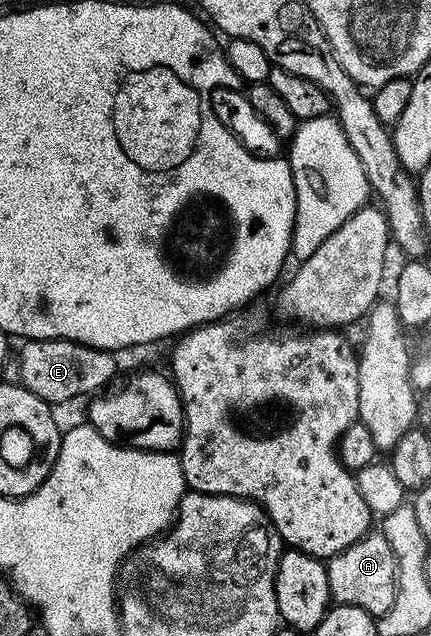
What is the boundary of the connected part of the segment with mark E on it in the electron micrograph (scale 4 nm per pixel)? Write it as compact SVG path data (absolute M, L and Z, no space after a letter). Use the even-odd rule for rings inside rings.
M32 338L17 347L16 357L20 364L20 385L28 392L40 396L40 400L57 404L70 402L73 398L82 398L85 394L97 395L105 391L114 373L118 370L118 362L113 353L95 346L85 346L63 338Z

